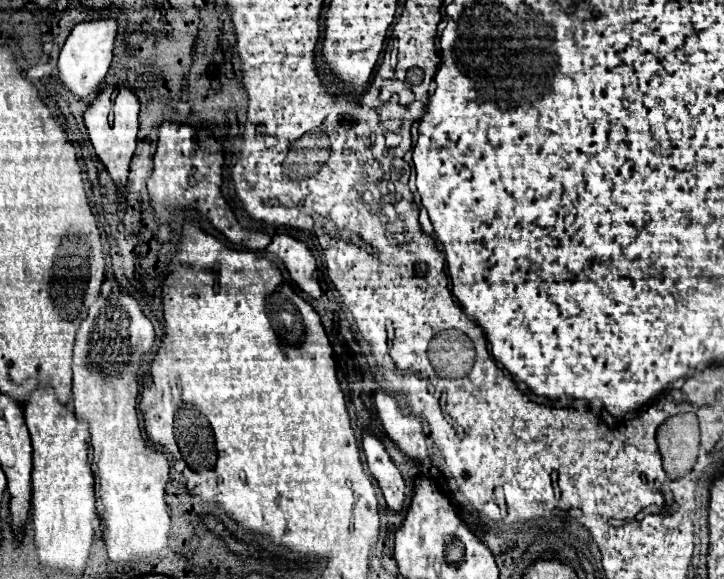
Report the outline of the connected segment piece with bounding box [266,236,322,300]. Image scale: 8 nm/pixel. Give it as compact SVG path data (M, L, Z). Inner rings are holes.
M274 236L272 244L266 248L266 254L272 254L286 266L290 280L300 292L314 300L322 296L316 260L312 258L304 242L298 242L292 236Z

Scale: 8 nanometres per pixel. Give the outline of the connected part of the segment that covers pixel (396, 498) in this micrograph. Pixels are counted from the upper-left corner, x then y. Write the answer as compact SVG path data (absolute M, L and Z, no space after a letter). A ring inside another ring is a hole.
M364 432L362 448L366 454L368 468L370 468L372 476L376 478L376 482L386 498L388 508L392 512L400 512L402 504L404 504L404 480L402 480L400 470L394 466L394 462L386 454L382 442L378 438L374 438L372 434Z

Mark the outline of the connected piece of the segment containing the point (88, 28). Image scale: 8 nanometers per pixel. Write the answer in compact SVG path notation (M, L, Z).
M96 20L76 24L74 30L70 32L58 56L58 72L60 72L58 80L74 98L82 102L92 102L92 98L100 92L100 86L112 62L112 46L116 30L118 30L116 20Z

